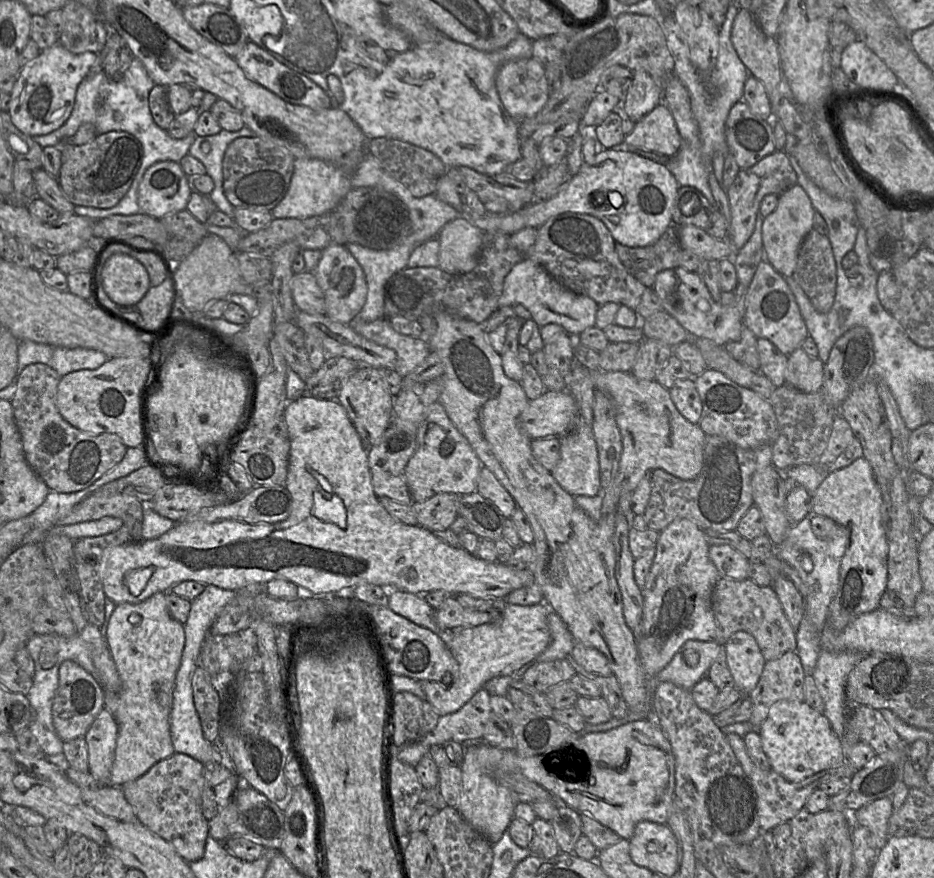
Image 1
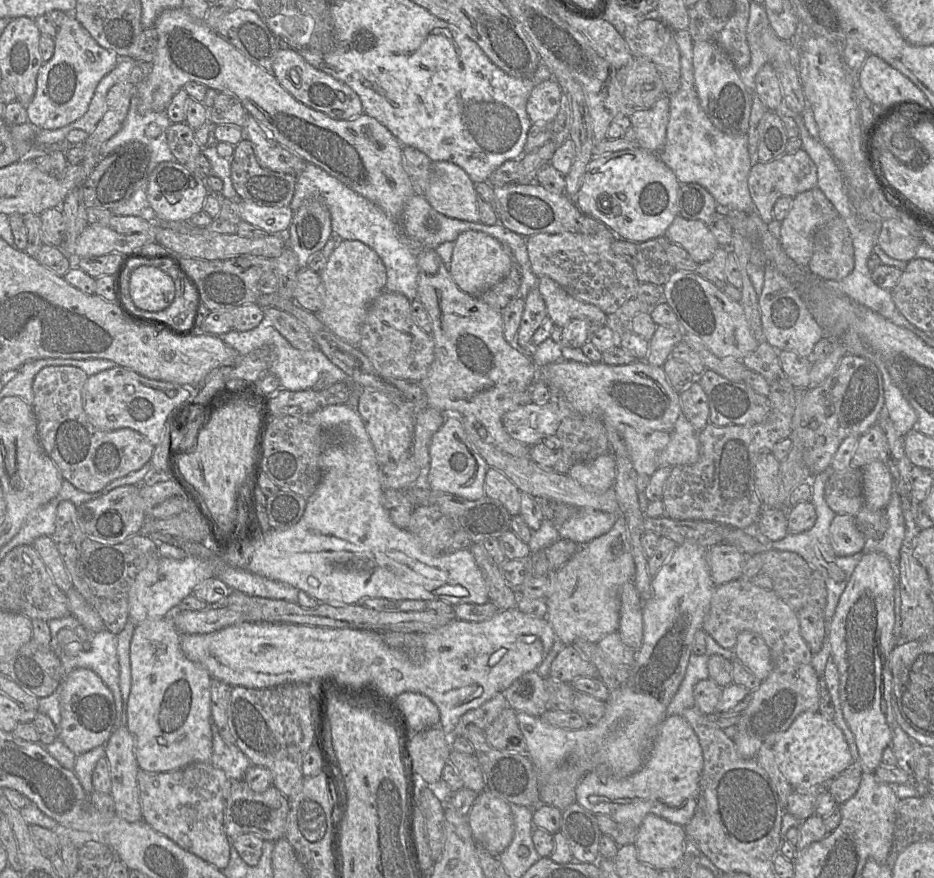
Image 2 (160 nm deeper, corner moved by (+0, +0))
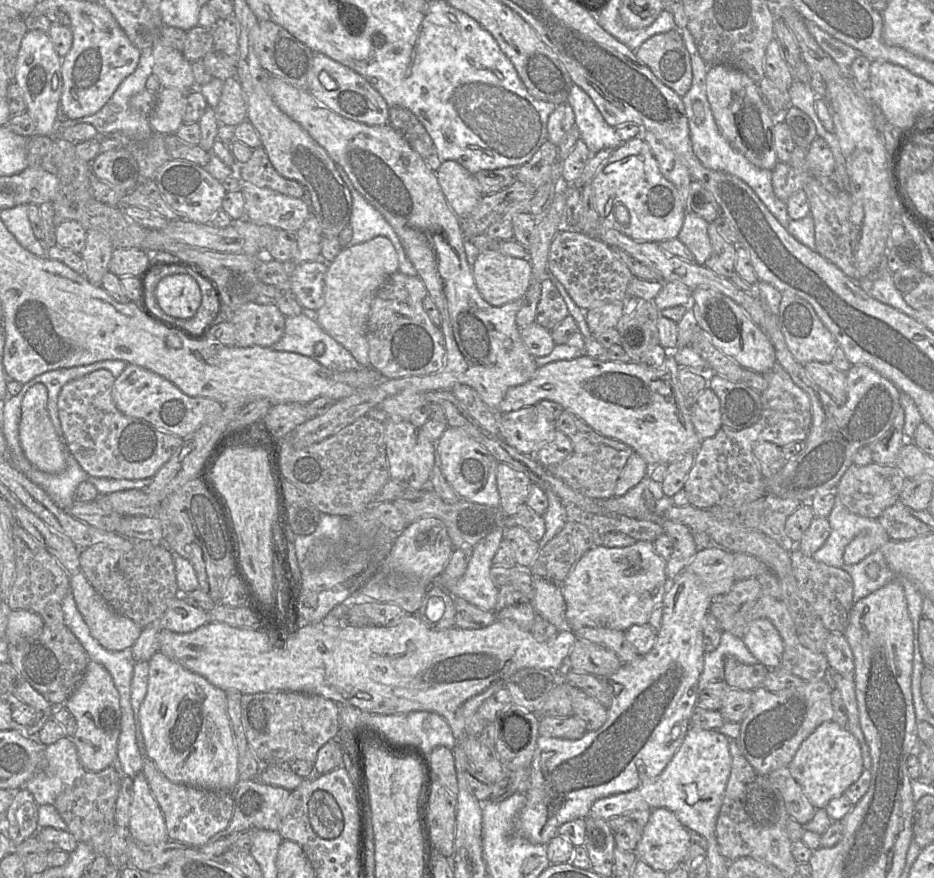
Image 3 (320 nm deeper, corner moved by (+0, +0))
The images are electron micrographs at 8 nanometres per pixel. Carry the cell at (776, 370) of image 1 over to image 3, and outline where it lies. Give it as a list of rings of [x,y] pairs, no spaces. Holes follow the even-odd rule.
[[[809,362],[804,368],[808,376],[838,405],[846,402],[846,372],[837,370],[831,363],[822,362]]]

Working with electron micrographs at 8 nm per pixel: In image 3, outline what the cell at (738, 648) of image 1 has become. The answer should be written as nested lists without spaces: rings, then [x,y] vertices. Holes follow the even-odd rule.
[[[759,618],[751,621],[742,639],[758,663],[769,669],[779,668],[784,650],[783,640],[770,620]]]

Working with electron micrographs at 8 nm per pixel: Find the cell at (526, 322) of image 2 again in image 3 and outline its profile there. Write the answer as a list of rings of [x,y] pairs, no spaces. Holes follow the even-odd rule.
[[[549,278],[542,280],[541,297],[537,305],[535,322],[552,330],[568,315],[568,307],[558,289]]]

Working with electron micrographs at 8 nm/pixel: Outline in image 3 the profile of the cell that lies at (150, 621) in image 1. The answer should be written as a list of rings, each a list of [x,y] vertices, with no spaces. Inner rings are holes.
[[[156,652],[148,661],[147,692],[139,709],[145,757],[170,781],[206,790],[233,791],[239,780],[238,754],[227,714],[225,691],[201,675]]]

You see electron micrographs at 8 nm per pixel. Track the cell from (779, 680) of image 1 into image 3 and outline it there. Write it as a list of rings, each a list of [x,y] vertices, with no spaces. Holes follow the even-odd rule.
[[[824,680],[810,682],[796,688],[787,688],[772,692],[764,687],[752,691],[752,702],[744,719],[740,722],[740,734],[737,738],[738,746],[752,767],[761,775],[768,776],[772,771],[788,767],[801,743],[822,723],[832,721],[833,707],[831,702],[831,688]]]

